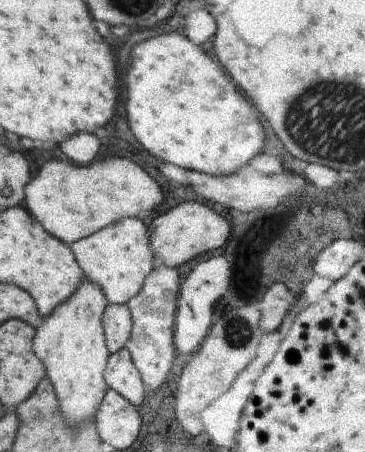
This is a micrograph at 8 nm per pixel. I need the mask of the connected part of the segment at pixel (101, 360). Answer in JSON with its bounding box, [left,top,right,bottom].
[33,277,109,426]

